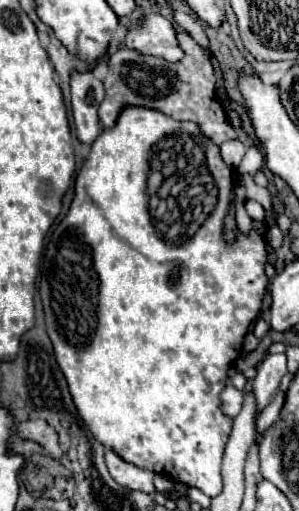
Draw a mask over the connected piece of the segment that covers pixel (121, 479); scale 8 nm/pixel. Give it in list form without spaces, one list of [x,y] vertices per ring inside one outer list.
[[[106,448],[104,460],[106,460],[106,466],[108,466],[112,478],[118,484],[122,484],[130,490],[142,490],[146,494],[156,492],[156,488],[152,484],[152,478],[154,478],[152,470],[142,470],[130,462],[126,462],[124,458],[118,458],[118,454],[114,454],[114,450],[110,450],[110,448]]]

